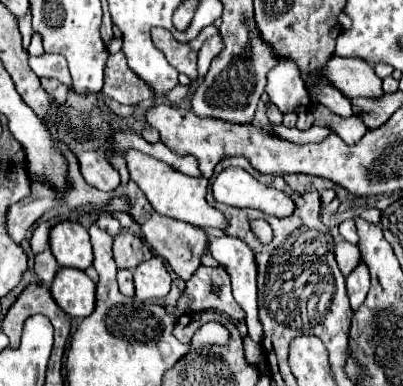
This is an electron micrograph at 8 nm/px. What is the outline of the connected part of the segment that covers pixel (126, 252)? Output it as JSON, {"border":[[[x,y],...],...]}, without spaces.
{"border":[[[121,231],[119,235],[115,235],[113,253],[115,253],[117,267],[119,269],[129,269],[129,271],[139,267],[149,257],[153,257],[151,249],[143,243],[143,239],[129,233],[129,231]]]}

